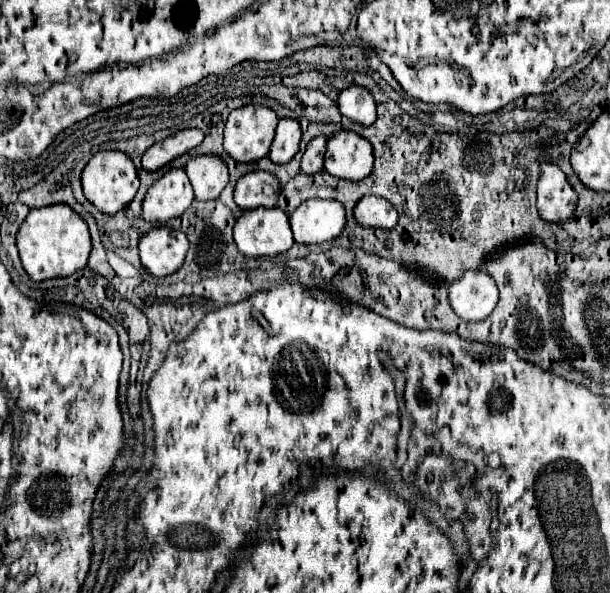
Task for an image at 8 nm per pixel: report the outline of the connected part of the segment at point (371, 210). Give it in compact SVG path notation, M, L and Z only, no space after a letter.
M364 196L354 208L354 216L358 224L370 228L392 230L398 224L396 208L386 198L378 198L378 196Z

